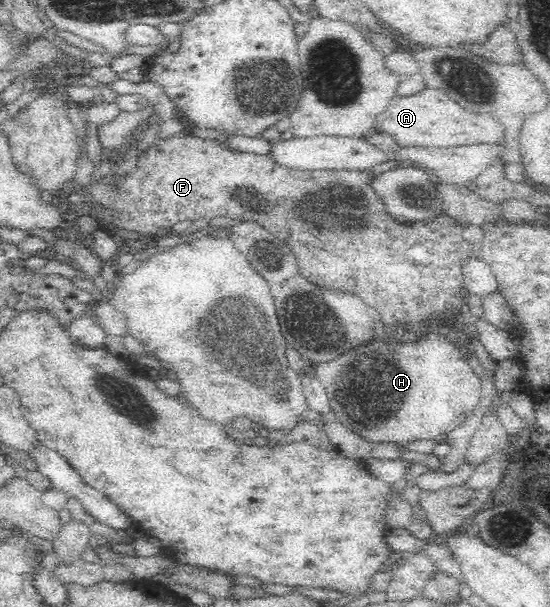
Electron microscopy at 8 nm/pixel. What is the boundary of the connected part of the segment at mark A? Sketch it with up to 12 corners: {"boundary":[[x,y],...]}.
{"boundary":[[446,93],[394,97],[375,130],[402,147],[500,145],[488,113]]}

